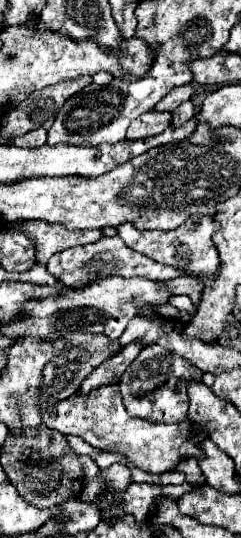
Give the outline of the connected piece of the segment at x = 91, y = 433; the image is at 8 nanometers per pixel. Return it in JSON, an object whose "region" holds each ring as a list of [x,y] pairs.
{"region":[[[102,385],[86,395],[74,393],[68,399],[48,407],[42,415],[42,423],[64,435],[80,435],[100,451],[122,453],[148,473],[166,473],[174,469],[176,463],[184,457],[204,457],[198,447],[202,437],[206,437],[204,433],[192,431],[192,425],[188,421],[164,425],[128,415],[118,385]]]}

